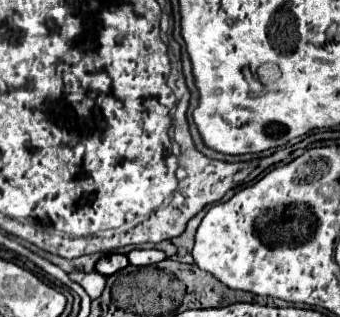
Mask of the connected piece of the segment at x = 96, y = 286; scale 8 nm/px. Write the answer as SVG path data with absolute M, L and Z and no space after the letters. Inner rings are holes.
M72 271L72 273L68 273L68 275L70 275L70 279L72 279L72 281L76 281L78 285L82 285L82 287L84 287L84 291L86 291L92 299L100 297L100 293L104 291L106 277L104 277L104 275L100 275L100 273L96 273L96 271L92 271L92 273Z

